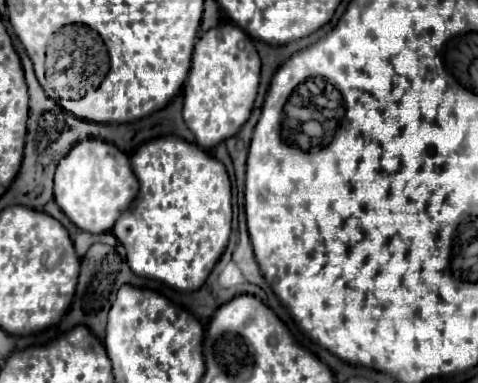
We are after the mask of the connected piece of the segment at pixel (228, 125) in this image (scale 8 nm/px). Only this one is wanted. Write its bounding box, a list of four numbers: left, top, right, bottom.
[184,23,260,149]

